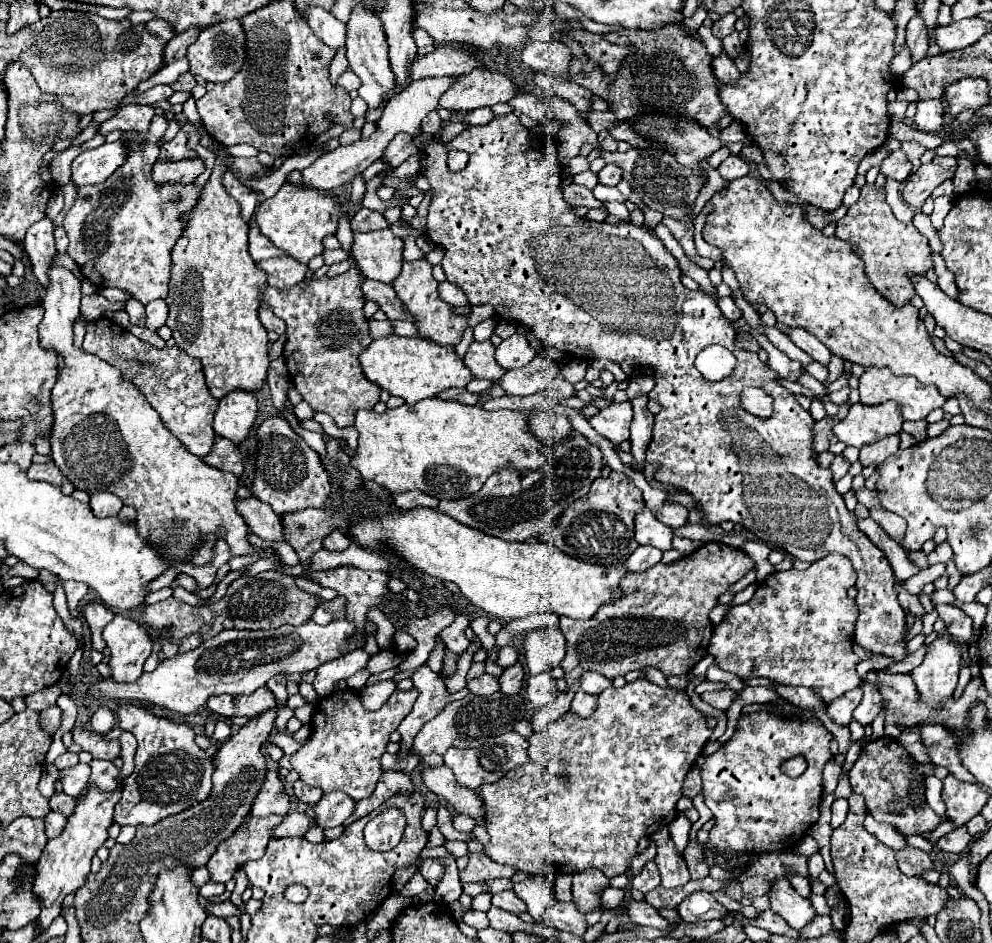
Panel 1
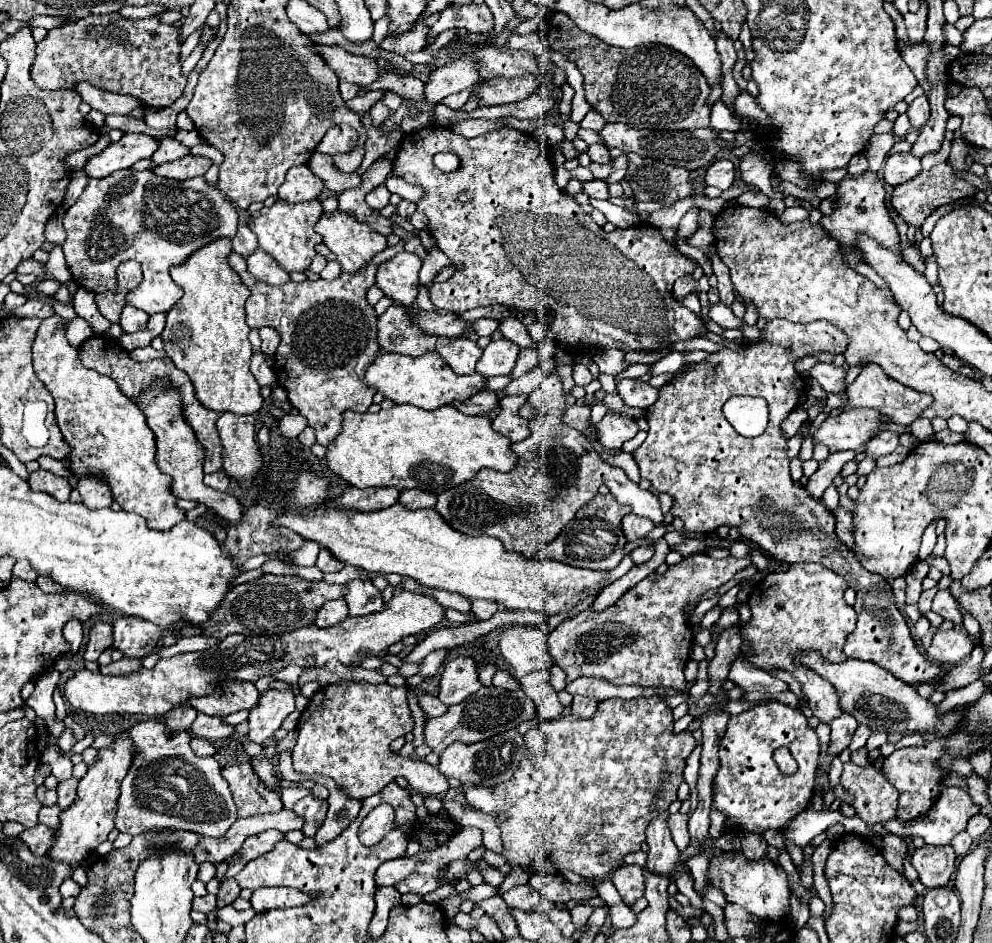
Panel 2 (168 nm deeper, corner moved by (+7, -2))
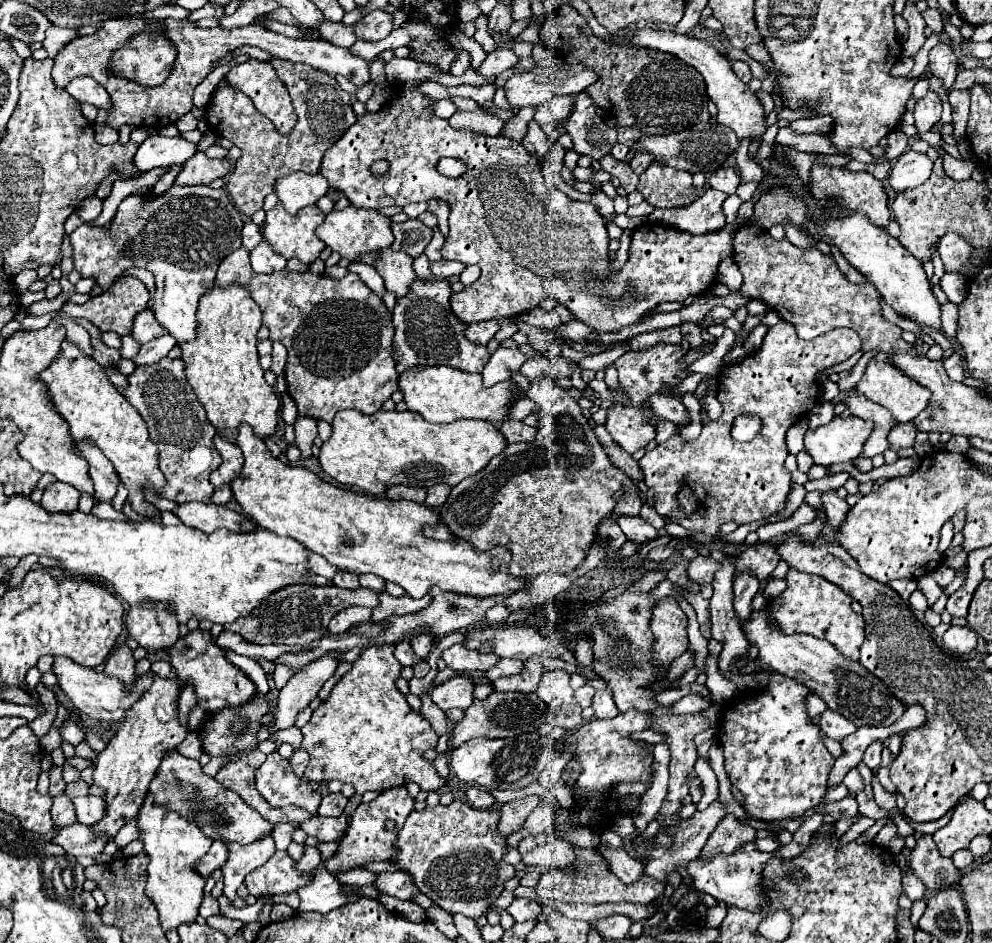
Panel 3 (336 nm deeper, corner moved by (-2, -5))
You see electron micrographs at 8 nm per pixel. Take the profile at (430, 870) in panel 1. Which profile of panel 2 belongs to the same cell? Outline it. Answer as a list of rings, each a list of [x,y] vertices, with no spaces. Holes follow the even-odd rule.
[[[410,875],[408,879],[400,881],[396,885],[396,889],[400,893],[420,893],[420,895],[426,895],[426,893],[432,893],[436,887],[440,885],[440,879],[434,879],[434,877],[428,877],[428,875]]]

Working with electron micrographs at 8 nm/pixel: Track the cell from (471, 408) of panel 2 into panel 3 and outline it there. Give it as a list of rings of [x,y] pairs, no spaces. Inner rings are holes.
[[[523,396],[519,402],[515,402],[513,404],[513,410],[511,410],[511,418],[513,420],[523,420],[525,416],[529,416],[529,414],[537,414],[539,410],[537,410],[537,404],[533,404],[527,396]]]

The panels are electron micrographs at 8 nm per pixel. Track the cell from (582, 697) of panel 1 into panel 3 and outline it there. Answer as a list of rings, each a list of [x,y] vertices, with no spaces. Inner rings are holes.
[[[597,690],[593,696],[593,710],[595,710],[595,718],[615,718],[619,714],[613,696],[605,690]]]

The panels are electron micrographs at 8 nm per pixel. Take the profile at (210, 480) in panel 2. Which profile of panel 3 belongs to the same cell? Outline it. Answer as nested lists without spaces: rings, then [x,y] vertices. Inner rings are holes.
[[[221,486],[221,488],[215,488],[215,492],[213,492],[213,496],[211,496],[211,502],[217,504],[217,506],[223,506],[223,504],[229,502],[231,496],[233,496],[233,494],[231,494],[231,488],[229,488],[229,486]]]

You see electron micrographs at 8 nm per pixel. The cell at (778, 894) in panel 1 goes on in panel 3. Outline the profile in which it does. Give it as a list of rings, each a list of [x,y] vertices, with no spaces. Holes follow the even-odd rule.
[[[747,842],[747,844],[741,844],[729,856],[717,854],[709,860],[695,858],[695,860],[687,862],[687,872],[693,878],[695,890],[711,894],[717,900],[723,900],[727,906],[737,906],[737,908],[745,908],[745,910],[755,910],[755,908],[759,910],[769,902],[767,900],[769,890],[761,888],[761,870],[769,862],[769,858],[775,858],[775,856],[777,854],[765,854],[765,852],[757,850],[755,842]]]

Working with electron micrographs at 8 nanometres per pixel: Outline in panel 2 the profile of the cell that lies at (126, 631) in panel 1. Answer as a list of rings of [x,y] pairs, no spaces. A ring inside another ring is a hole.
[[[120,617],[112,625],[112,635],[114,635],[112,643],[114,649],[122,651],[126,657],[142,659],[148,653],[152,653],[162,635],[162,629],[156,627],[154,623],[144,623],[144,619]]]

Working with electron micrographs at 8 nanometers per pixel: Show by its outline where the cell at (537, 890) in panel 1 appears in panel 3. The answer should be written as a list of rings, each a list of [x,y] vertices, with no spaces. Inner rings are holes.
[[[515,898],[515,902],[507,908],[507,912],[513,916],[515,922],[527,922],[527,920],[535,920],[543,912],[543,908],[533,900]]]

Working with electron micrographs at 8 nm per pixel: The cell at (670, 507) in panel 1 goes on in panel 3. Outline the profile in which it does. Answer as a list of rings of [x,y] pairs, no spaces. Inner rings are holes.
[[[541,376],[531,380],[527,396],[541,408],[537,438],[529,446],[507,446],[501,454],[491,458],[485,470],[459,482],[441,506],[441,518],[453,526],[453,532],[461,540],[477,546],[477,552],[505,546],[511,552],[511,562],[507,564],[511,576],[535,578],[545,572],[567,574],[583,564],[597,538],[597,526],[615,506],[613,494],[619,488],[627,488],[627,492],[639,492],[639,488],[625,478],[623,470],[609,462],[609,456],[587,424],[587,418],[581,414],[577,400],[557,386],[555,378]]]

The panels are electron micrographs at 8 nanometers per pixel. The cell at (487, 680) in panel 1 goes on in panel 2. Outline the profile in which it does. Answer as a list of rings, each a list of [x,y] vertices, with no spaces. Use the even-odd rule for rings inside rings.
[[[456,657],[444,665],[440,675],[438,699],[444,705],[456,705],[482,687],[478,669],[472,657]]]

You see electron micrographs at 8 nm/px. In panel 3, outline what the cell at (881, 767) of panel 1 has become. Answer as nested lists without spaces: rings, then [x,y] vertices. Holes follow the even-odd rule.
[[[853,768],[853,770],[849,770],[849,772],[847,772],[847,776],[843,778],[843,784],[849,788],[849,792],[851,792],[851,794],[855,794],[855,792],[863,790],[863,778],[861,778],[861,774],[857,772],[857,768]]]

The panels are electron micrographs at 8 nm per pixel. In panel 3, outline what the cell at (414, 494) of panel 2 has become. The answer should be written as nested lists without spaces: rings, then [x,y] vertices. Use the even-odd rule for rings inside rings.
[[[437,484],[437,486],[433,486],[433,488],[427,490],[427,500],[425,500],[425,504],[427,504],[429,508],[439,508],[439,506],[447,500],[449,492],[451,492],[451,486],[447,486],[447,484]]]

